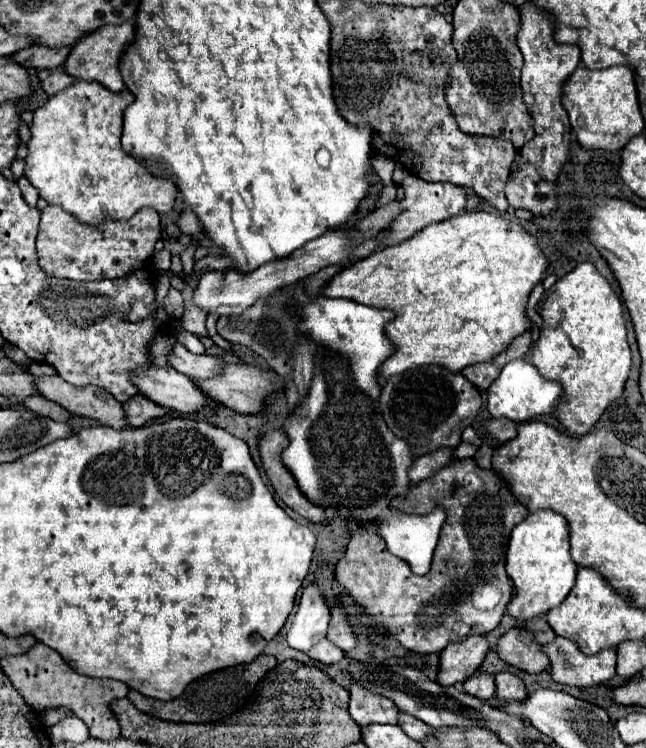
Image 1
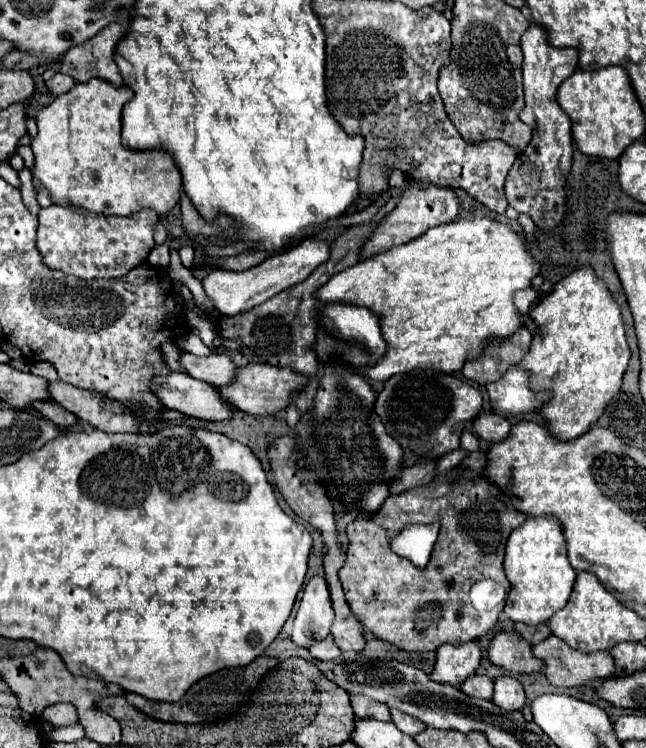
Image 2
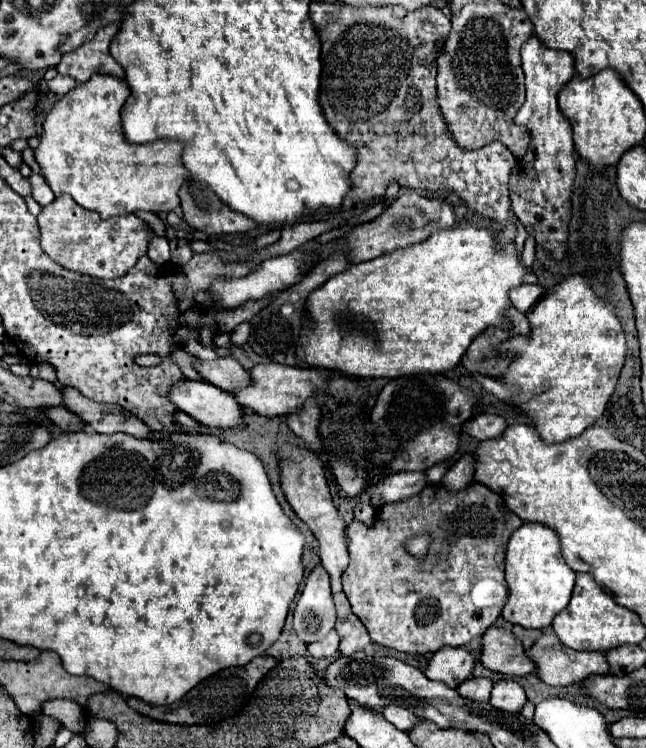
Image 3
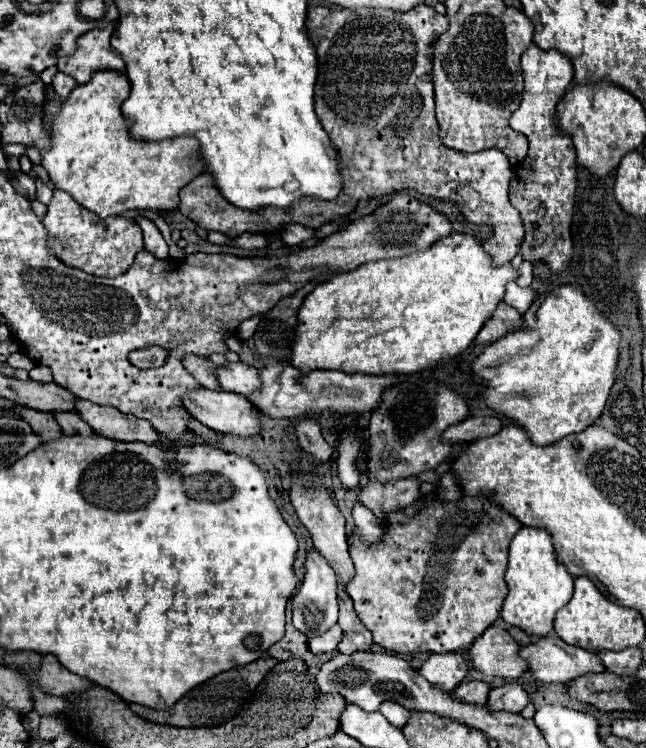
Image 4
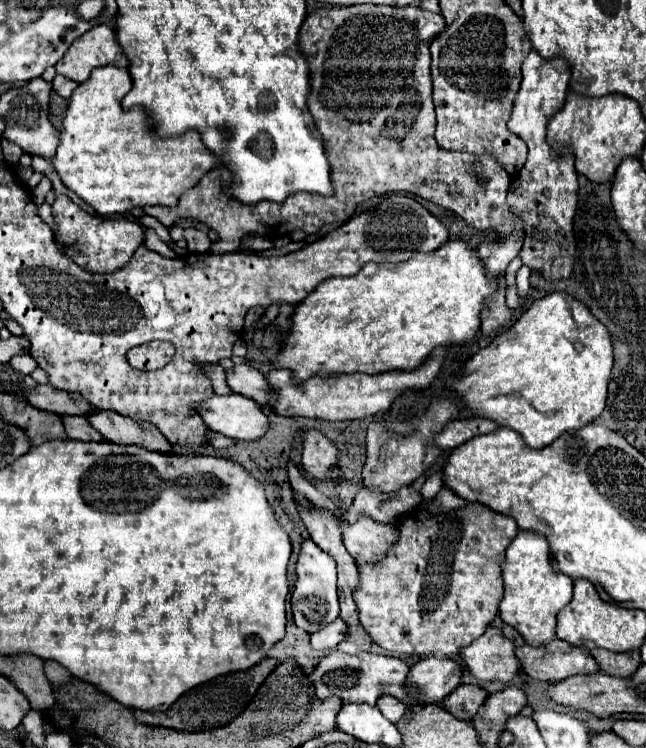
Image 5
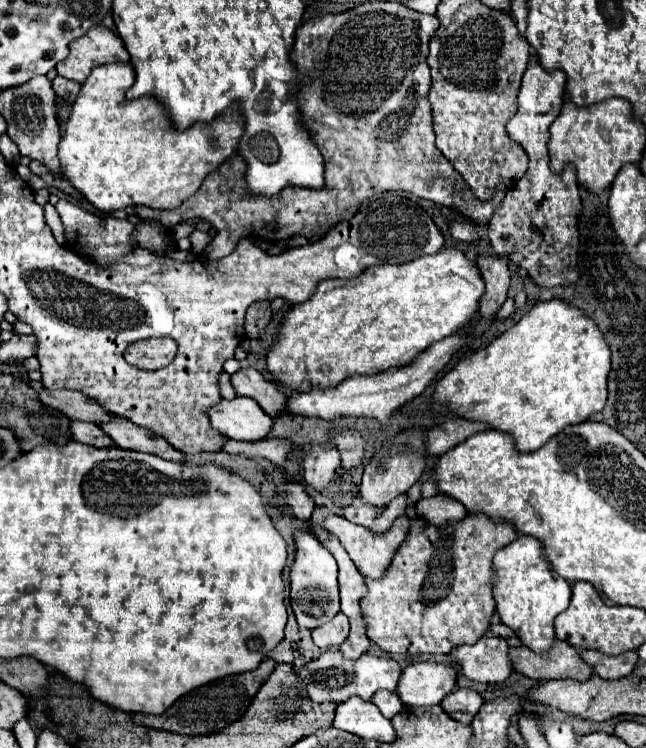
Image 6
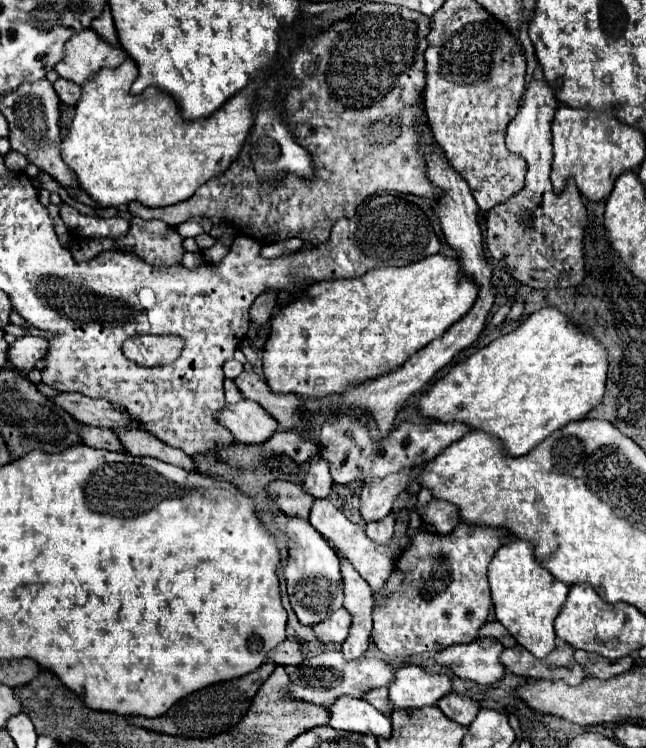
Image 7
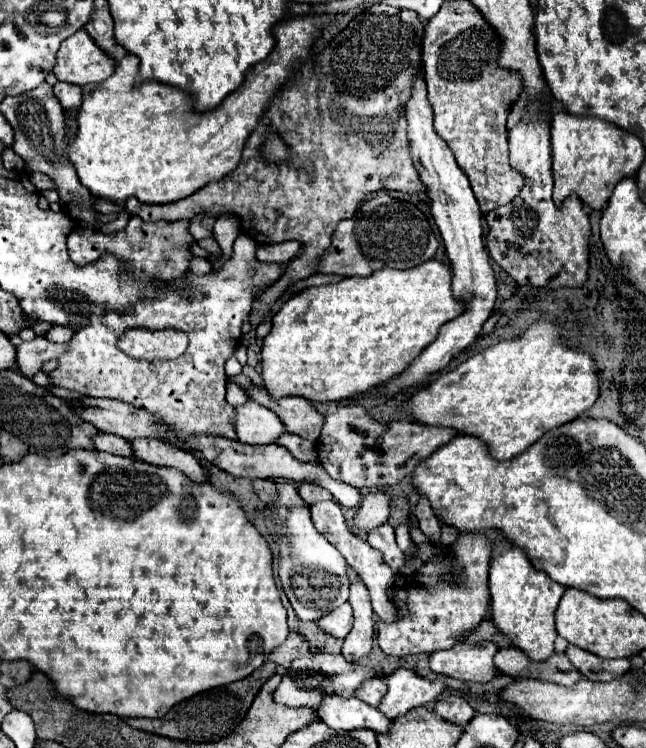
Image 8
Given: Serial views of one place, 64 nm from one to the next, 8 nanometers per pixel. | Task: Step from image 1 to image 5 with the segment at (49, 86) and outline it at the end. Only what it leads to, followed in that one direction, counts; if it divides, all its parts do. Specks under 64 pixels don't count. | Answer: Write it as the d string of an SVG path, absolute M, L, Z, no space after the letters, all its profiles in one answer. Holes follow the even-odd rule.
M56 76L54 80L52 80L52 86L54 86L54 90L62 96L62 98L66 98L66 100L70 100L70 96L72 96L72 92L76 90L76 82L74 80L68 80L68 78L64 78L64 76Z

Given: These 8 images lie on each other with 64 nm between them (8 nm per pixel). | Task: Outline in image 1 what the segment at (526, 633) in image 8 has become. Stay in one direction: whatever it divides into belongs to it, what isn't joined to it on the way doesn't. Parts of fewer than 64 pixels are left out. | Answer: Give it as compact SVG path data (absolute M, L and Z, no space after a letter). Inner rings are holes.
M552 510L532 512L510 534L506 552L506 572L514 584L514 594L506 612L522 622L550 612L552 608L560 606L572 590L576 570L578 566L570 558L566 518Z

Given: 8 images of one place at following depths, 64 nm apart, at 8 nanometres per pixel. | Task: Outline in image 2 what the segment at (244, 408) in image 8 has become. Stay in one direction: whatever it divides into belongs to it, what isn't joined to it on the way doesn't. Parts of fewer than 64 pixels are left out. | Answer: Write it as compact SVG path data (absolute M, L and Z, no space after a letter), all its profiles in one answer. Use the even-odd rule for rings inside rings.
M172 372L170 376L156 376L152 388L166 408L178 410L186 416L206 422L224 422L232 418L234 408L220 400L216 386L200 382L188 374Z

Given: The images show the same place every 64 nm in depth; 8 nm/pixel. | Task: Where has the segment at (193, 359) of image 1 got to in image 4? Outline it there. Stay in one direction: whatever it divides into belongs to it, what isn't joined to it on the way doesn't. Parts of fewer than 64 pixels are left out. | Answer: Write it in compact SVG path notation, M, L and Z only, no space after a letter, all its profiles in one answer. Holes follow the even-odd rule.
M230 362L228 366L220 366L218 380L224 390L236 392L236 394L242 392L244 396L248 396L248 392L256 392L256 388L260 386L258 370L242 362L236 362L236 364Z

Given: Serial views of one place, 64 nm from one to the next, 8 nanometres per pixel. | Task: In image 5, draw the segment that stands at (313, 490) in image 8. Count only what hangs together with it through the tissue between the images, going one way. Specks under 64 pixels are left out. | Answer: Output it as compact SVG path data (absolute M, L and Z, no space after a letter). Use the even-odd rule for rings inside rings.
M318 430L304 434L302 468L312 480L326 480L328 472L338 464L338 448L328 442Z

